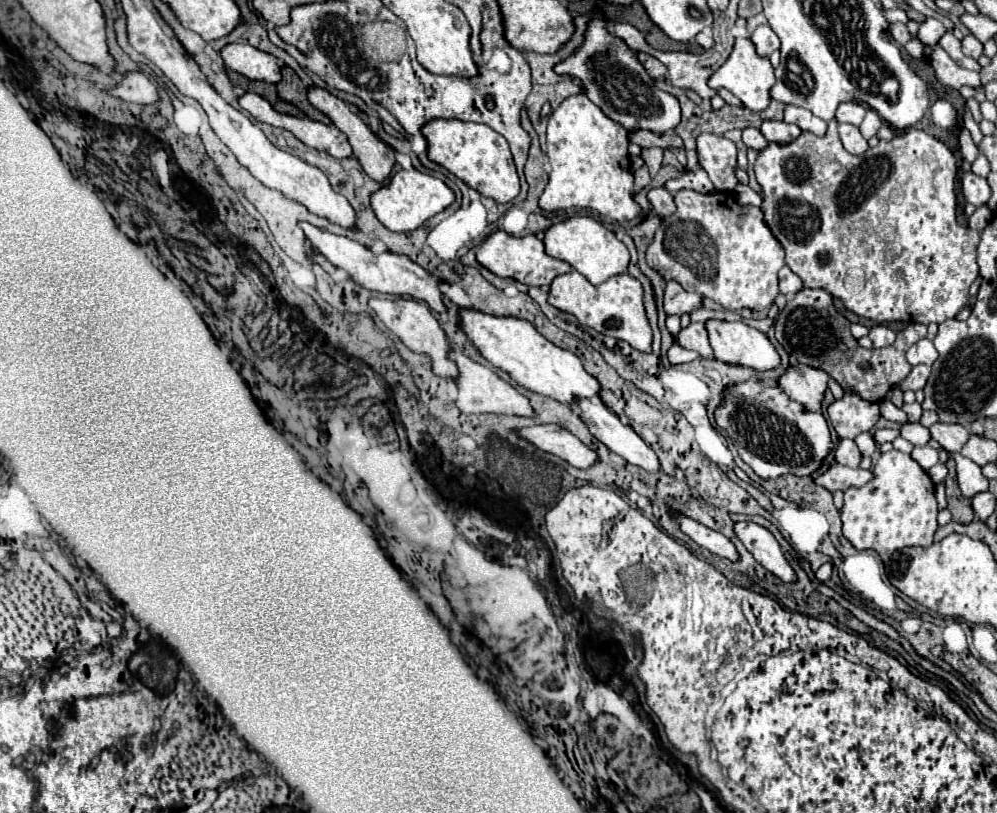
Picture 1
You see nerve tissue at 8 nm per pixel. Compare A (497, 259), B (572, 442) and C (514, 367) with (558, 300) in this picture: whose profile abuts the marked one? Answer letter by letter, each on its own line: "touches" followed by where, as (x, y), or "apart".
A: touches (559, 274)
B: apart
C: apart

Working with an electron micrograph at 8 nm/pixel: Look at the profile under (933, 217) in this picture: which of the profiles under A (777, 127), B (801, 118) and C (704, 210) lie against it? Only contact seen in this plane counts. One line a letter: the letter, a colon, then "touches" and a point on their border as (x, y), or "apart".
A: touches (784, 142)
B: touches (817, 134)
C: touches (772, 234)

